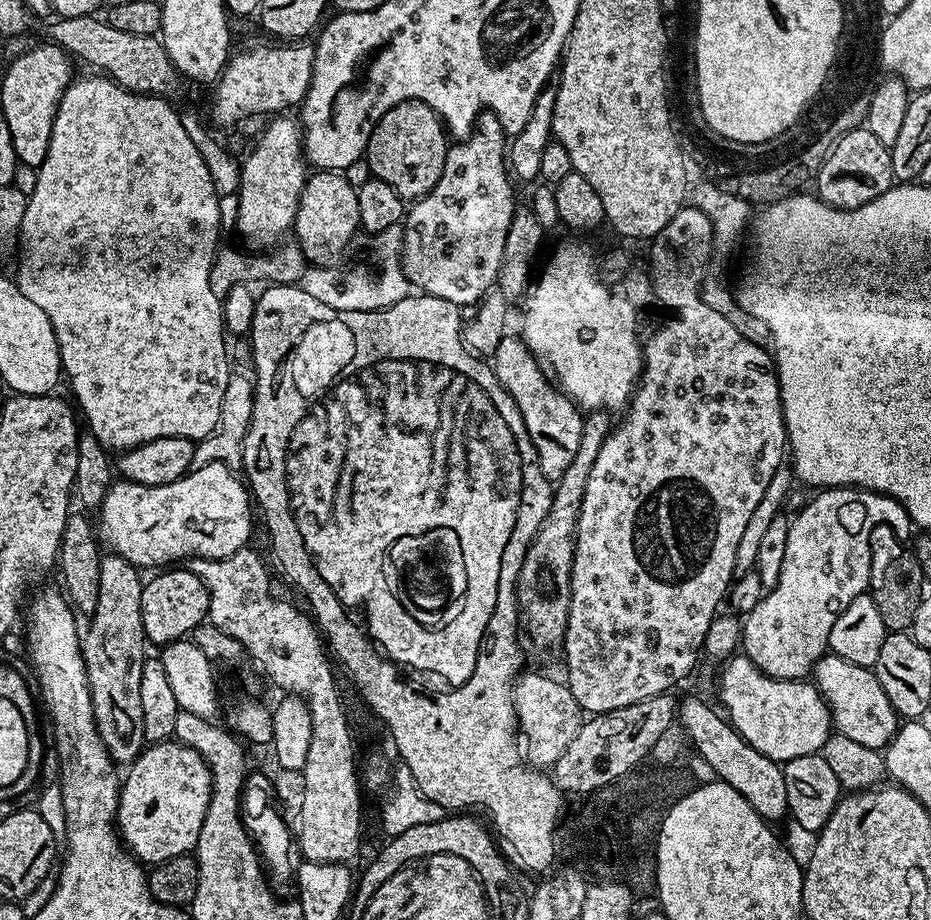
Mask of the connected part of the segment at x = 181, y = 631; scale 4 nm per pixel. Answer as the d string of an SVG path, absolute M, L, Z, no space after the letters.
M164 570L151 581L145 583L144 593L142 594L142 626L144 627L144 635L149 641L152 640L157 646L165 646L176 640L185 639L199 624L205 623L208 614L208 591L204 585L204 581L199 580L194 573L181 570L181 572L168 572L172 570Z

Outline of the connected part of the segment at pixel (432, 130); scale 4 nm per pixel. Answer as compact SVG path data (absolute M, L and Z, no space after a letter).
M403 100L398 102L398 106L386 110L386 114L382 114L382 118L374 126L374 130L368 136L366 159L375 179L386 182L386 186L392 187L394 194L398 194L406 202L415 202L430 190L434 190L438 178L442 178L442 166L446 162L449 147L450 140L440 115L426 102Z

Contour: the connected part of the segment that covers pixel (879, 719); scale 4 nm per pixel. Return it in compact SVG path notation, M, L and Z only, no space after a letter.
M825 654L812 667L810 676L816 689L828 702L828 708L832 712L832 723L839 735L851 738L862 746L881 750L888 747L888 743L896 735L898 713L886 690L882 690L872 668L854 666L854 662L846 662L846 658Z

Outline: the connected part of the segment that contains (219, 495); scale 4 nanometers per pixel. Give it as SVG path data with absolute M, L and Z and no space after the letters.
M225 464L196 468L166 486L142 486L121 479L100 503L98 540L108 544L109 553L126 558L138 570L160 570L171 565L171 560L221 560L249 543L252 512L254 516L245 481Z

